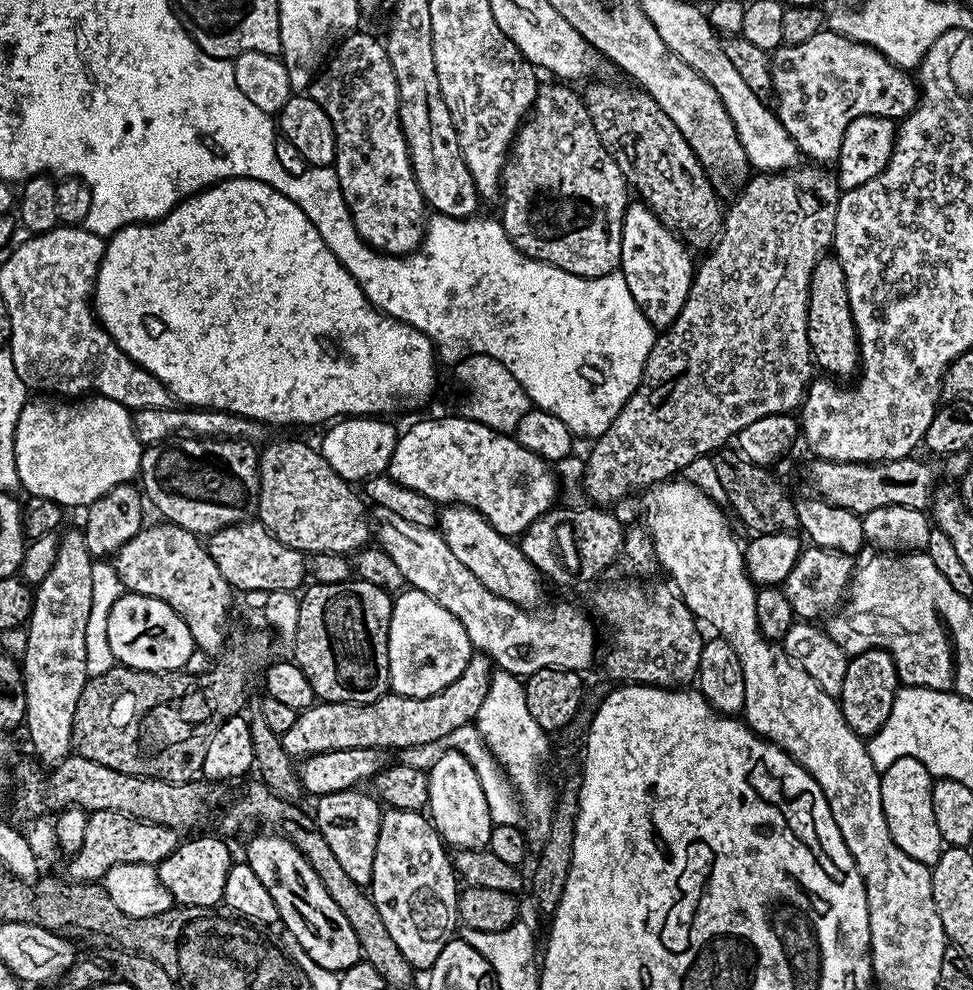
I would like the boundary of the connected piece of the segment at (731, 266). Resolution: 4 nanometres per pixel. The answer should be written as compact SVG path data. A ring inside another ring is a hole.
M787 171L756 174L747 181L749 184L745 186L740 197L729 208L727 205L720 235L717 236L715 244L711 245L707 253L709 256L701 264L699 261L695 269L690 294L686 298L686 306L682 306L682 314L678 314L678 318L674 318L671 326L657 335L644 363L642 378L634 394L626 402L626 406L622 406L614 422L610 422L608 429L601 436L595 437L593 444L596 445L593 446L592 453L586 456L582 492L592 499L589 501L593 505L616 506L612 504L618 503L623 496L630 495L632 488L647 490L657 484L663 484L665 480L673 479L677 474L683 473L680 472L683 468L690 467L695 460L702 459L707 452L712 454L723 449L743 428L750 426L750 422L758 422L758 418L766 418L774 414L792 414L803 405L804 398L808 394L808 385L814 379L814 373L812 373L814 361L808 337L810 280L814 266L819 262L820 257L833 247L832 236L836 232L836 215L842 195L837 177L831 171L829 172L820 172L817 176L792 176L796 174L789 174Z

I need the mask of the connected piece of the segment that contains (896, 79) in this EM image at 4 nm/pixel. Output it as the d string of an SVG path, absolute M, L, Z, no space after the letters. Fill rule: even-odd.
M825 28L806 42L783 44L771 53L773 95L778 100L777 116L788 134L799 146L799 151L818 162L833 163L840 154L842 138L854 119L880 116L903 120L919 104L919 89L915 79L905 69L889 61L873 46L854 41Z

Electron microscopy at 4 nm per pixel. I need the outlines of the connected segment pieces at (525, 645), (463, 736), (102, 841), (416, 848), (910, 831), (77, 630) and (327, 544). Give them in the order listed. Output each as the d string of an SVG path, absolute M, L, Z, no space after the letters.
M376 508L374 514L377 520L377 524L374 524L375 539L376 536L380 539L377 540L379 547L384 548L386 554L394 558L398 570L402 570L405 585L408 588L416 588L422 594L430 594L430 598L446 606L446 610L450 610L450 614L454 614L454 618L462 622L473 649L491 657L499 671L527 678L538 670L547 668L583 673L584 668L591 666L592 655L596 652L596 632L582 613L568 608L564 612L564 617L559 620L556 616L539 616L539 611L514 606L514 602L506 602L506 598L490 594L490 590L486 590L486 586L482 586L482 582L478 582L478 578L474 578L474 574L470 574L470 570L462 566L462 562L458 562L458 557L450 551L450 546L446 546L443 535L436 528L414 526L414 522L405 522L398 518L398 514L390 514L390 510Z
M467 724L454 730L453 734L448 734L446 738L440 738L436 742L430 742L421 746L412 746L401 748L397 751L396 760L404 766L413 767L428 771L433 768L434 763L442 758L442 754L448 751L456 751L462 753L475 768L480 783L482 784L483 793L486 794L487 806L490 809L490 818L496 825L516 825L520 824L523 819L523 811L516 797L512 783L506 777L504 770L497 763L495 756L485 744L485 740L481 738L481 734L474 724Z
M102 810L89 815L86 822L86 838L82 846L71 857L67 879L72 882L100 882L112 866L118 863L142 862L153 866L167 858L182 843L177 829L161 824L148 824L145 820L135 820L127 812Z
M388 808L383 813L378 846L374 850L370 895L378 914L382 914L382 922L386 922L386 930L390 930L390 938L394 938L398 950L402 950L402 958L416 970L431 970L434 962L438 962L438 954L442 954L442 946L458 932L458 873L447 851L449 849L424 812Z
M898 758L897 762L892 762L881 771L879 784L883 816L895 845L915 861L929 866L936 864L944 849L938 822L934 817L934 784L933 776L916 758Z
M83 531L63 533L59 537L57 546L57 558L54 560L53 569L50 570L46 578L34 588L34 599L32 601L32 616L29 618L26 631L28 637L24 640L24 660L22 656L22 671L24 674L24 689L26 690L26 729L28 728L28 740L32 743L32 748L44 760L52 760L51 762L59 762L73 751L72 747L72 727L74 726L74 710L78 706L78 698L84 689L84 683L90 679L88 675L88 667L86 666L86 622L90 622L90 606L94 598L94 570L92 569L94 557L90 554L90 550L86 550L86 542L84 541Z
M300 440L267 444L260 452L260 497L256 507L265 530L278 542L305 554L352 554L365 547L370 540L370 524L364 521L365 501L356 497L355 487L343 480L313 445L311 448Z

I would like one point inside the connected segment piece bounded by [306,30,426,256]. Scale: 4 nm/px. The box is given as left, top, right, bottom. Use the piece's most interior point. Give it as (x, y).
(359, 91)

